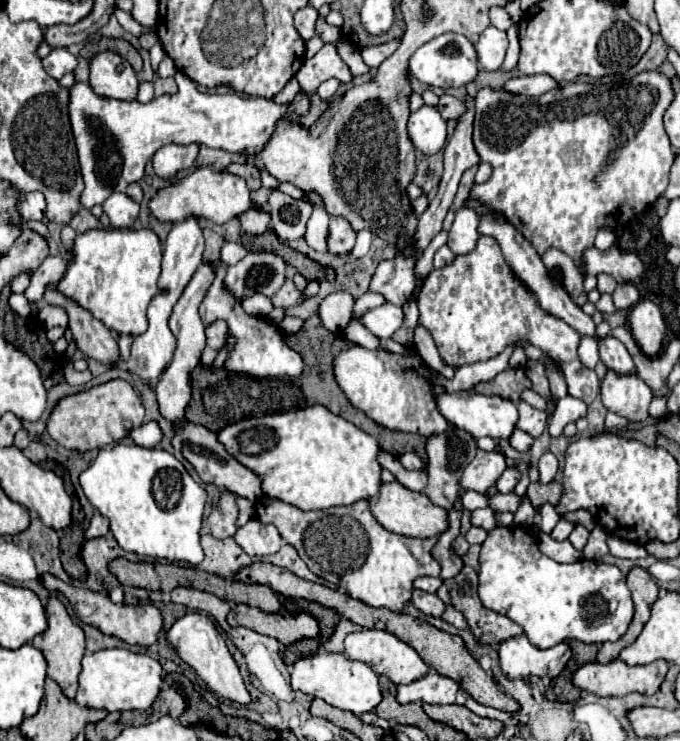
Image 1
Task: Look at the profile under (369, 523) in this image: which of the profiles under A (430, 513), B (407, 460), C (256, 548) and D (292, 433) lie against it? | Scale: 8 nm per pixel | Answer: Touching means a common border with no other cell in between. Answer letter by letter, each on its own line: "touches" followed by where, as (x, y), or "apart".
A: touches (393, 531)
B: apart
C: touches (272, 525)
D: touches (311, 510)

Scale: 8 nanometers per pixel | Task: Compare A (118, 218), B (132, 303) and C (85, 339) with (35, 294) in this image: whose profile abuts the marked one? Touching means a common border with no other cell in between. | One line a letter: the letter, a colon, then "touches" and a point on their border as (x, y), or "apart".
A: apart
B: touches (64, 273)
C: touches (45, 290)

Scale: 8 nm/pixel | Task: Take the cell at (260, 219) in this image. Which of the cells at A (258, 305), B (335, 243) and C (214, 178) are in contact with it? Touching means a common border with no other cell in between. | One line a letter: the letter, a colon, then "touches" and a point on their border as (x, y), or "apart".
A: apart
B: apart
C: touches (246, 210)

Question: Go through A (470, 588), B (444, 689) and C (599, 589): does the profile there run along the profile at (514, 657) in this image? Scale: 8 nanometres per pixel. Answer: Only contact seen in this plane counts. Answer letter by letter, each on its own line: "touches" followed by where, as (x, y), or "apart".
A: touches (510, 637)
B: apart
C: touches (541, 647)

